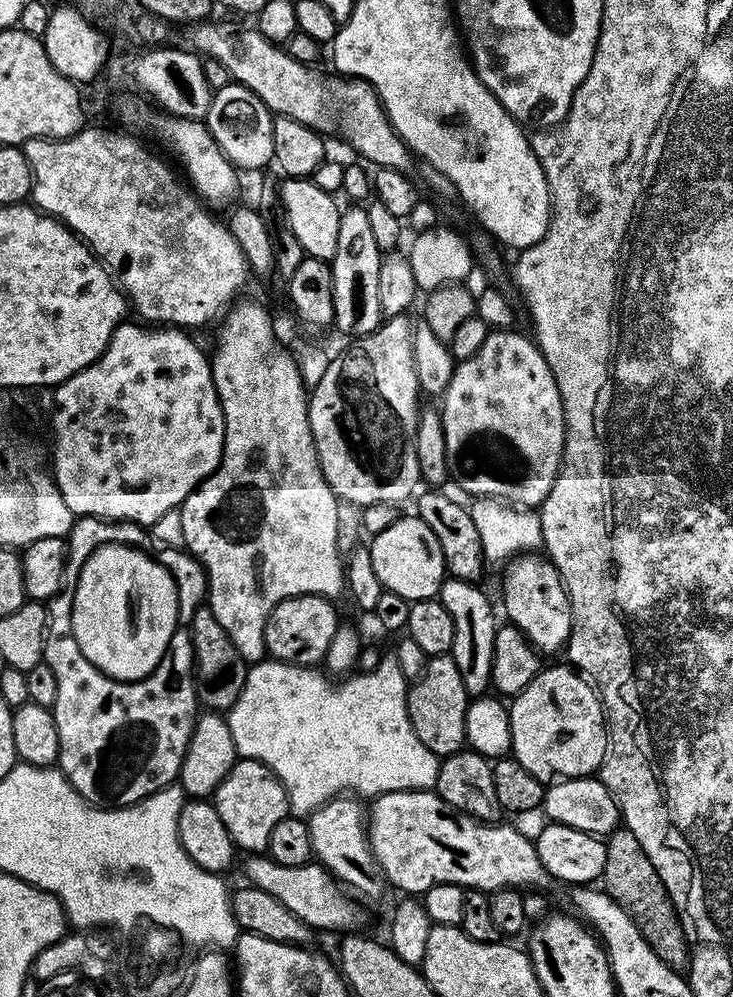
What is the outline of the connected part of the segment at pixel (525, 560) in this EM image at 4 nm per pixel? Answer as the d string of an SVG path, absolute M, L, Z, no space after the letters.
M520 554L509 563L504 572L504 612L510 624L523 634L528 643L537 653L556 652L567 645L572 633L572 603L568 591L560 581L558 570L552 565L551 559L540 554Z

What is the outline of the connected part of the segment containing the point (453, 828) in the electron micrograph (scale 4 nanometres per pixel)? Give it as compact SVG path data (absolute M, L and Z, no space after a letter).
M413 790L410 792L383 792L381 796L375 797L371 801L372 809L369 807L366 812L366 827L368 829L368 845L372 848L372 853L376 863L380 865L380 871L384 873L384 879L389 885L401 888L404 894L423 894L430 891L434 886L439 884L458 884L461 888L480 889L485 894L499 892L501 888L510 888L513 890L528 890L531 884L540 884L546 880L546 873L542 862L536 853L536 845L531 839L528 840L516 828L511 828L505 822L483 823L468 813L454 805L448 805L443 798L438 796L432 790Z

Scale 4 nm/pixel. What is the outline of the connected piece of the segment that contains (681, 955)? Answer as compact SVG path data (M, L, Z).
M617 827L607 837L602 888L632 915L641 934L650 942L654 954L658 954L658 958L662 958L668 968L683 973L690 959L688 937L684 934L672 899L668 897L666 886L662 886L654 866L650 866L650 858L646 858L646 850L642 850L638 838L634 838L629 828Z

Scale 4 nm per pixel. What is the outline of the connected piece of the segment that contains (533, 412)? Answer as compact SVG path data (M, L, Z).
M492 330L482 342L482 346L472 357L459 361L453 367L450 386L444 392L442 403L444 408L439 409L440 417L444 423L444 453L448 463L448 475L464 492L469 492L472 498L488 497L501 500L505 504L513 505L519 509L539 509L540 505L550 494L554 486L556 476L560 472L560 459L564 456L564 407L562 398L558 394L558 386L554 382L554 374L546 362L546 358L540 353L539 347L531 339L528 340L517 330Z

